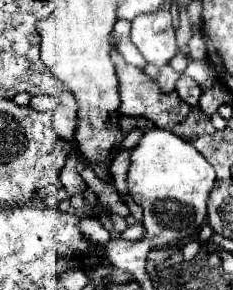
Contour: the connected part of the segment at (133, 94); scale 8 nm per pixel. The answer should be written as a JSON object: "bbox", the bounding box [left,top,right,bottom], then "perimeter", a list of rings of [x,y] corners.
{"bbox":[111,45,201,139],"perimeter":[[[113,45],[111,55],[113,55],[113,63],[117,67],[117,77],[119,77],[119,83],[121,83],[121,107],[119,107],[121,115],[143,117],[143,119],[151,121],[153,125],[157,125],[159,129],[173,131],[173,133],[181,135],[183,139],[187,139],[187,135],[197,135],[191,129],[195,129],[195,125],[197,125],[197,121],[193,121],[193,119],[197,117],[197,113],[201,113],[199,105],[189,107],[187,103],[181,103],[181,99],[179,99],[179,95],[175,91],[173,93],[159,91],[159,87],[141,69],[125,63],[125,59],[119,55],[115,45]]]}

